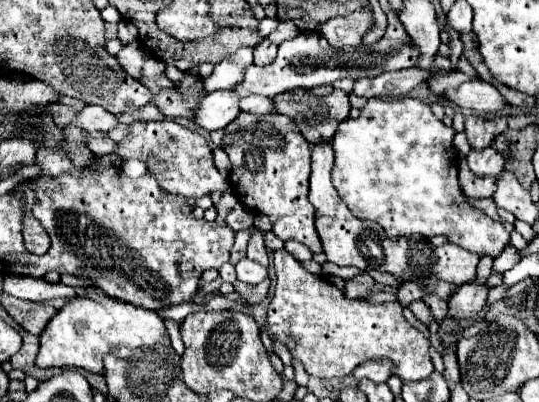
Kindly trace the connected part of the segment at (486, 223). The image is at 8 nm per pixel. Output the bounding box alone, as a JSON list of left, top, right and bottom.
[332,99,510,257]

